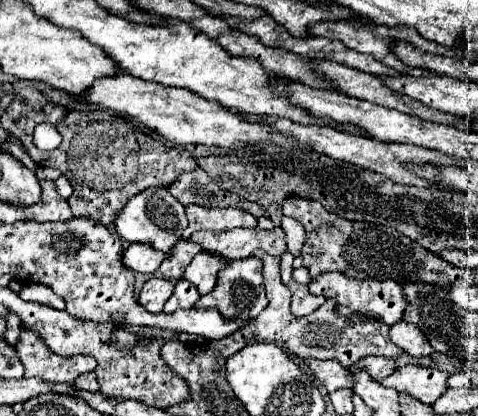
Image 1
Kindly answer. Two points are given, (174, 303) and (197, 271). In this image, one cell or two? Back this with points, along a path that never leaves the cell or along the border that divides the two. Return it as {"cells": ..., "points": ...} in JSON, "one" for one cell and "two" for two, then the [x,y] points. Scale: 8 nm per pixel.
{"cells":"two","points":[[184,278],[197,288],[197,291],[200,293],[200,296]]}

